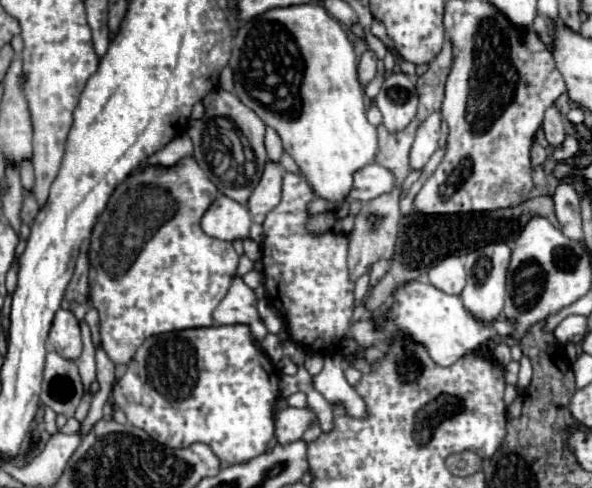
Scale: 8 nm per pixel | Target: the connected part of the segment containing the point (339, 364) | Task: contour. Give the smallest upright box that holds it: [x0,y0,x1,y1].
[313,357,367,419]

